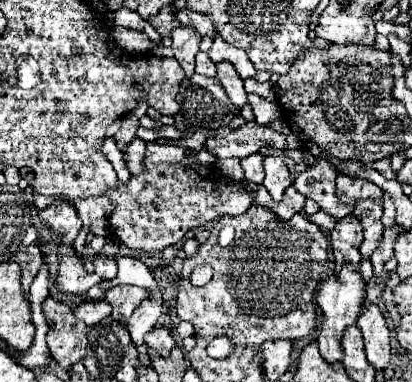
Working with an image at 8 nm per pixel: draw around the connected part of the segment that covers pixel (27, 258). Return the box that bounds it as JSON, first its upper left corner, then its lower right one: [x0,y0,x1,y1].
[16,244,42,298]

